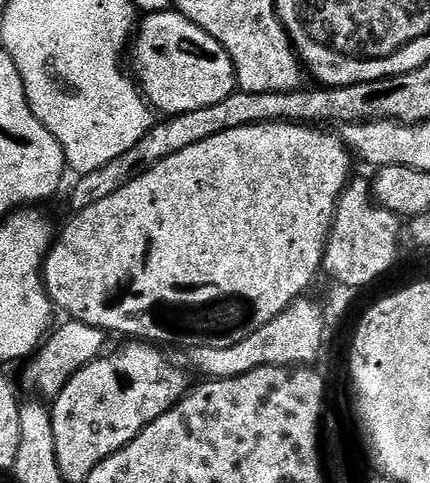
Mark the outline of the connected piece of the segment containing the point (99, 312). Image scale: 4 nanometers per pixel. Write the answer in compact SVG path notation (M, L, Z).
M262 122L256 126L233 128L229 132L217 132L217 136L209 136L209 140L201 140L201 144L193 144L182 152L173 152L161 164L149 168L133 184L125 184L125 188L113 192L113 196L92 204L90 208L72 213L64 230L58 231L51 251L43 262L43 283L52 306L67 313L68 319L84 322L97 329L110 332L116 330L121 336L131 335L129 316L139 310L139 306L151 306L151 302L159 302L159 298L175 298L175 302L183 302L183 298L211 298L211 294L247 294L255 306L259 306L259 318L255 322L269 324L285 308L289 308L308 293L315 273L320 273L323 264L323 253L327 247L327 237L331 235L331 225L335 219L335 209L339 197L348 182L352 181L351 162L353 155L343 143L342 137L335 138L323 128L311 124L296 124L294 122Z

